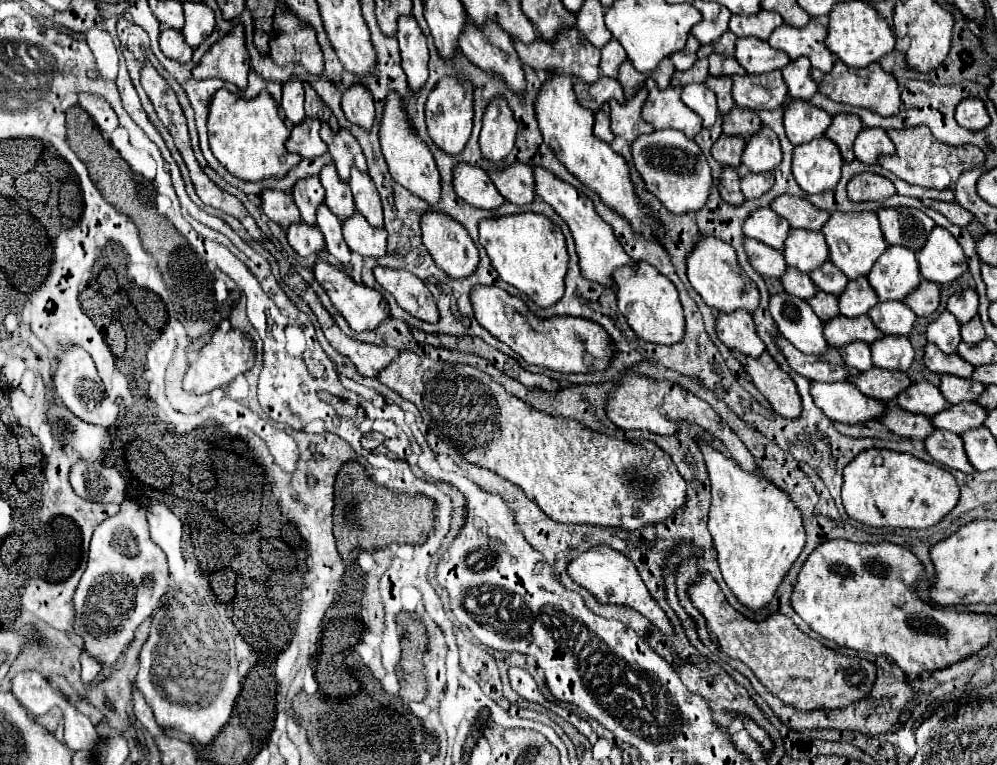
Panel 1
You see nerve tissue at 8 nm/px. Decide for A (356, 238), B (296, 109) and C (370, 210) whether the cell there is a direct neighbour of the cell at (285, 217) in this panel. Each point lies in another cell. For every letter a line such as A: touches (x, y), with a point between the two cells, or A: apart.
A: apart
B: apart
C: apart

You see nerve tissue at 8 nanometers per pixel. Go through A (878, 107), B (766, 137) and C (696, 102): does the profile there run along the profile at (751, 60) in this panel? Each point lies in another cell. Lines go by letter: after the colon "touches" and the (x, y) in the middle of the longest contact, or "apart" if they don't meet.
A: apart
B: apart
C: apart

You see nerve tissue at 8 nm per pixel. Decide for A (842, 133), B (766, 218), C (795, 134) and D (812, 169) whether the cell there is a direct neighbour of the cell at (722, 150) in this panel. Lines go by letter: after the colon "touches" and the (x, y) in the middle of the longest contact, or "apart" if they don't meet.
A: apart
B: apart
C: apart
D: apart

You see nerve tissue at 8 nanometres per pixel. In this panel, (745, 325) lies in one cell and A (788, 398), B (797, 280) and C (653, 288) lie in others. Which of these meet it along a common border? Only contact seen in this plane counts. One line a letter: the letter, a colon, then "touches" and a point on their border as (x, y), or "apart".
A: touches (756, 357)
B: apart
C: apart

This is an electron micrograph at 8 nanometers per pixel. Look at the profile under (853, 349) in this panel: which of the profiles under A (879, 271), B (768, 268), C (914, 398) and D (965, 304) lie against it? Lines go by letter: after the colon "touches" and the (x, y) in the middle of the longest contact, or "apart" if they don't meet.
A: apart
B: apart
C: apart
D: apart

